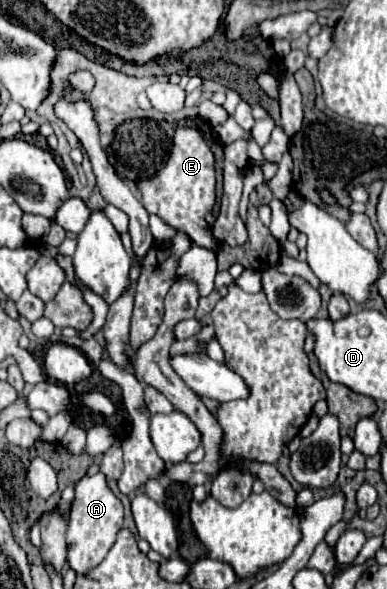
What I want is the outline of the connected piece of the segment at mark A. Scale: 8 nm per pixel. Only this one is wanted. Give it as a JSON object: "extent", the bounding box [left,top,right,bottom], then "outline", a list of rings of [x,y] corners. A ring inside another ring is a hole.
{"extent":[66,475,124,573],"outline":[[[92,475],[92,477],[82,477],[76,483],[76,497],[70,509],[70,521],[68,521],[68,533],[66,533],[66,543],[68,543],[68,565],[76,573],[86,573],[88,569],[96,567],[108,553],[108,549],[116,541],[116,533],[122,527],[124,519],[124,509],[120,499],[108,489],[104,475]]]}

